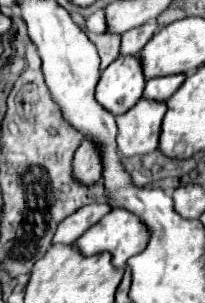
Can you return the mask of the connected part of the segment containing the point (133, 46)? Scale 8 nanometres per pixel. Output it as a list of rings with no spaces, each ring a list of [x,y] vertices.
[[[152,20],[148,24],[142,24],[138,28],[124,32],[122,34],[122,54],[136,56],[146,46],[146,42],[156,34],[156,30],[158,30],[158,24]]]

